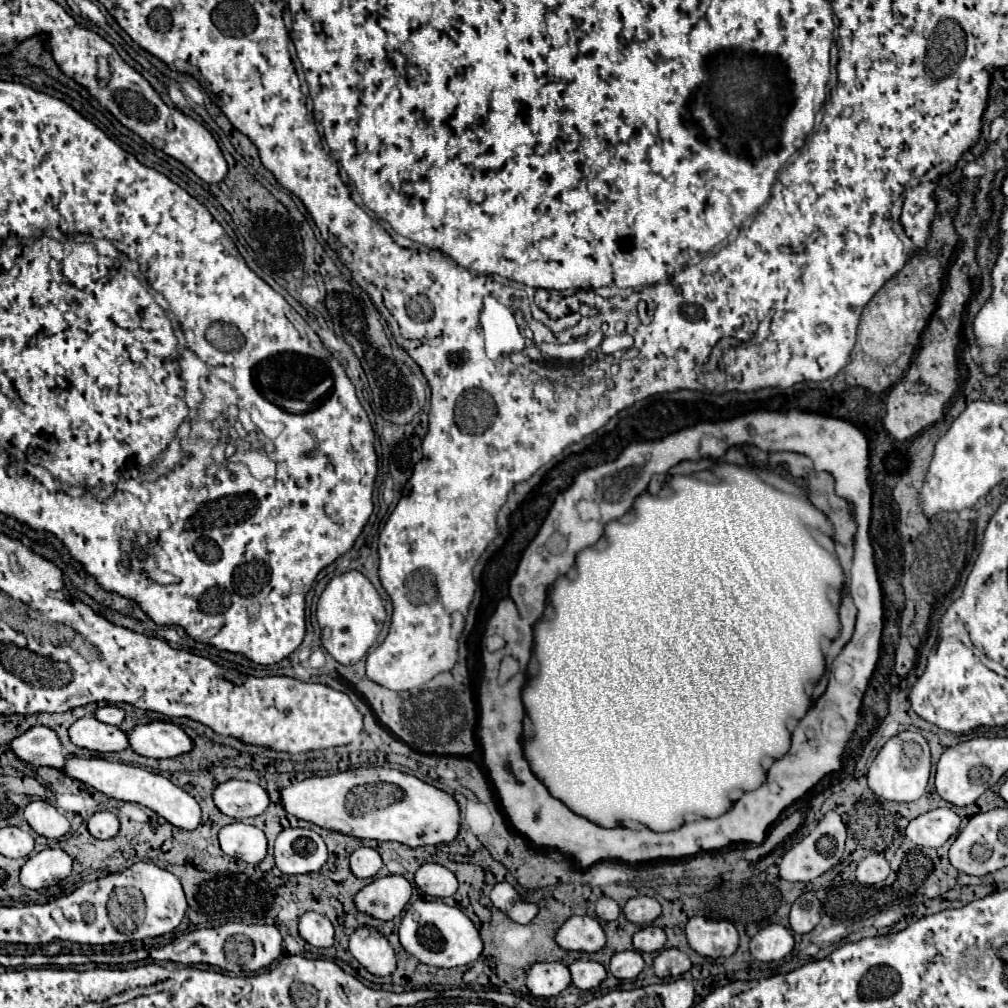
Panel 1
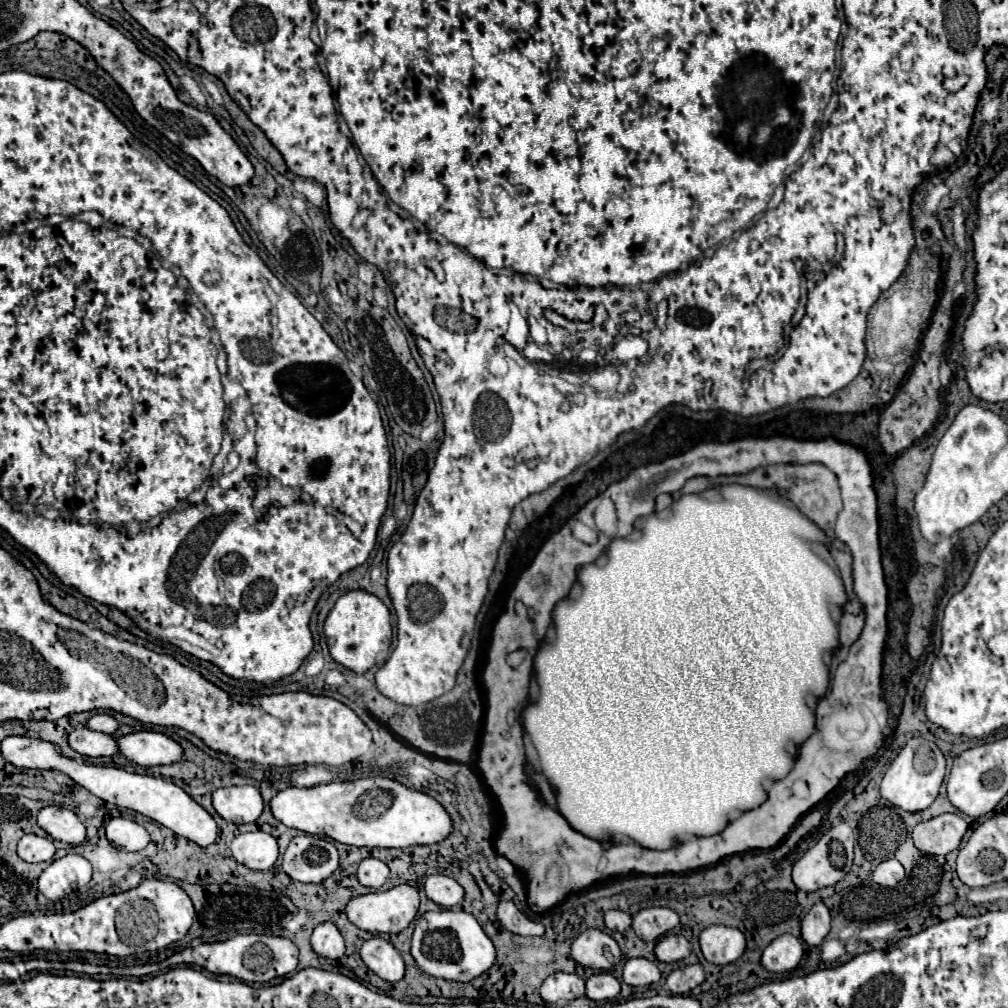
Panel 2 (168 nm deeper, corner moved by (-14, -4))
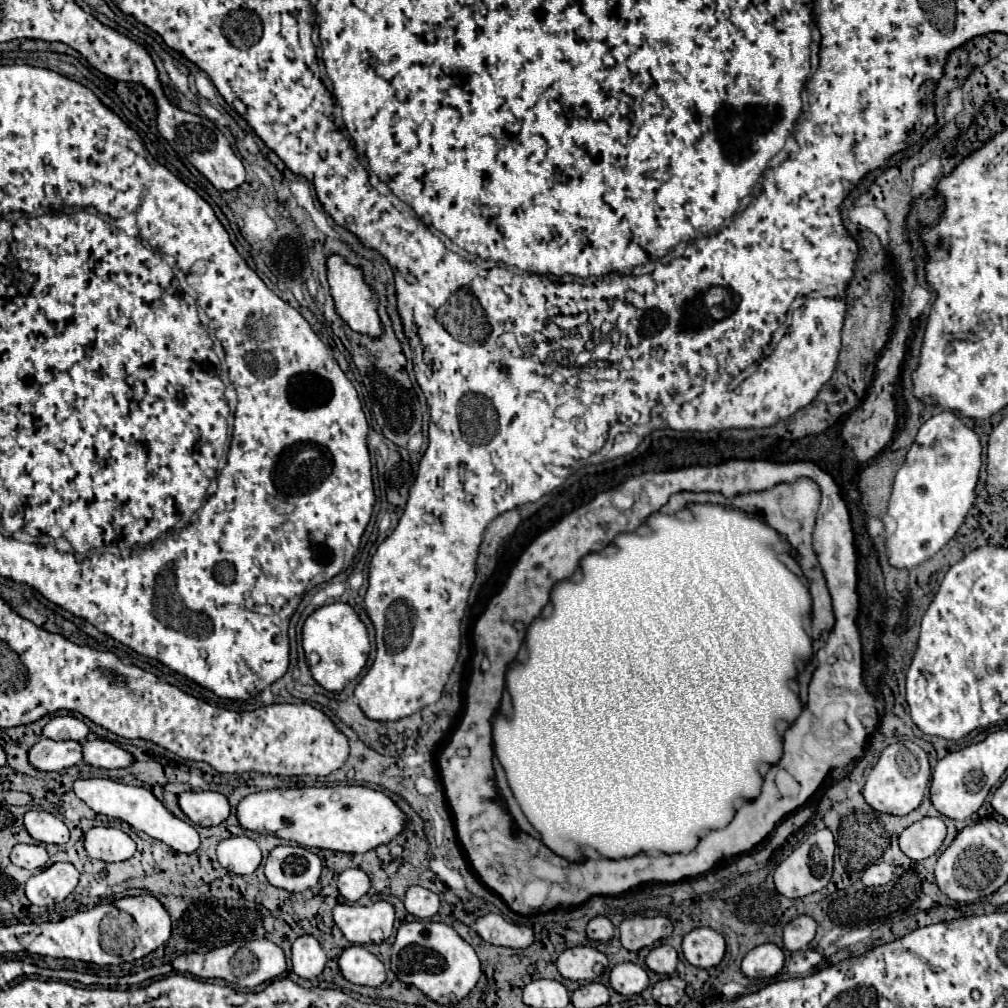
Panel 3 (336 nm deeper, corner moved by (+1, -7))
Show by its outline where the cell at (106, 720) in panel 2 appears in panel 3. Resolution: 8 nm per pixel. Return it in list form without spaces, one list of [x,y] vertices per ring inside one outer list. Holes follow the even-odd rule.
[[[55,716],[43,728],[43,736],[51,740],[77,740],[85,742],[89,736],[89,726],[75,716]]]

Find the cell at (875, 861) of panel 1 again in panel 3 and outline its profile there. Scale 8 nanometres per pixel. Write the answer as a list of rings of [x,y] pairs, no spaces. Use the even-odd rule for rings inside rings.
[[[879,862],[879,864],[873,864],[869,866],[865,872],[863,872],[863,878],[861,882],[865,886],[883,886],[891,880],[893,872],[891,872],[891,866],[885,864],[885,862]]]

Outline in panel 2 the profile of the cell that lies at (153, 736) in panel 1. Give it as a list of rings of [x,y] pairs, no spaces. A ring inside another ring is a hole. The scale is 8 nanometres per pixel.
[[[154,731],[130,733],[118,739],[118,753],[142,767],[170,765],[182,759],[182,747],[170,737]]]

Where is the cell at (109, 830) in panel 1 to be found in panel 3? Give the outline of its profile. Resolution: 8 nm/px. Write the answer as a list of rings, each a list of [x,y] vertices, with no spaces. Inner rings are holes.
[[[97,826],[85,834],[85,850],[91,858],[103,862],[121,862],[135,854],[135,842],[119,828]]]

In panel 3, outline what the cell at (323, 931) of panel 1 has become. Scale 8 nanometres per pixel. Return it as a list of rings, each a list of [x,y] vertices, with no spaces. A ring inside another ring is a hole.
[[[301,936],[293,942],[293,958],[291,960],[293,960],[295,974],[311,980],[323,972],[327,956],[325,956],[319,940],[315,940],[313,936]]]

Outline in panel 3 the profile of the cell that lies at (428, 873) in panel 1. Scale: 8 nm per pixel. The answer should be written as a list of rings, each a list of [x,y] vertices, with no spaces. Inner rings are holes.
[[[411,886],[405,894],[405,908],[417,918],[431,918],[439,910],[439,896],[427,888],[421,886]]]

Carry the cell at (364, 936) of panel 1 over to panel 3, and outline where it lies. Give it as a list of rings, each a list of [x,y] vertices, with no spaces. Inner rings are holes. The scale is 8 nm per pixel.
[[[349,946],[339,958],[341,974],[353,982],[363,986],[381,986],[385,982],[385,966],[383,962],[367,952],[363,946]]]

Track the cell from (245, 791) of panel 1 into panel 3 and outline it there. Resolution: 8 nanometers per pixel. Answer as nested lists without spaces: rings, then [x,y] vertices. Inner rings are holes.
[[[183,792],[179,796],[181,810],[197,826],[219,826],[231,814],[229,800],[219,792]]]

